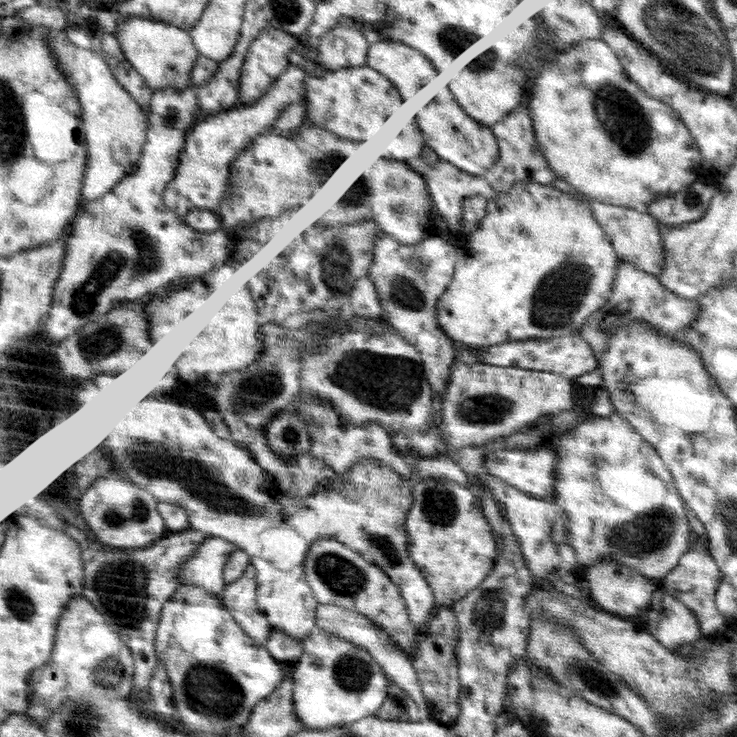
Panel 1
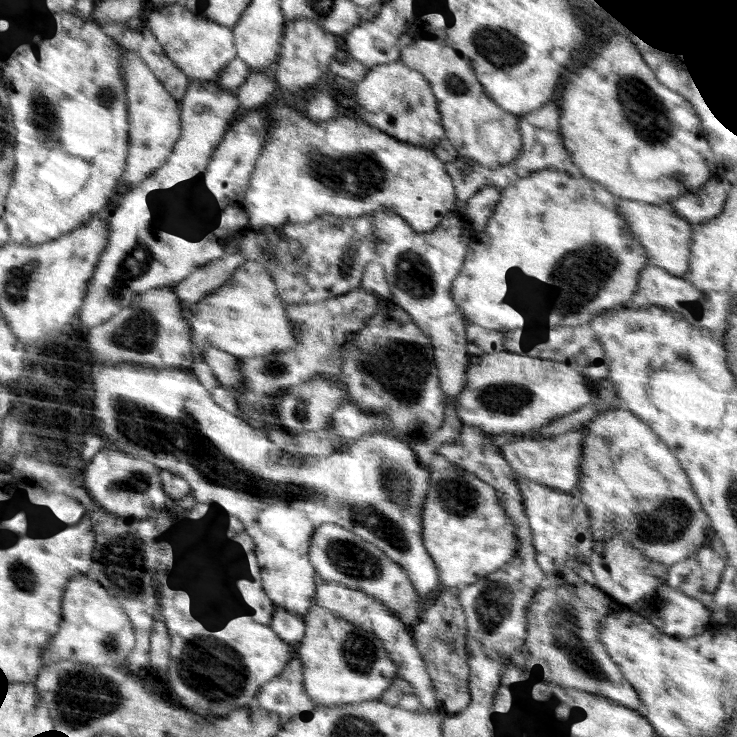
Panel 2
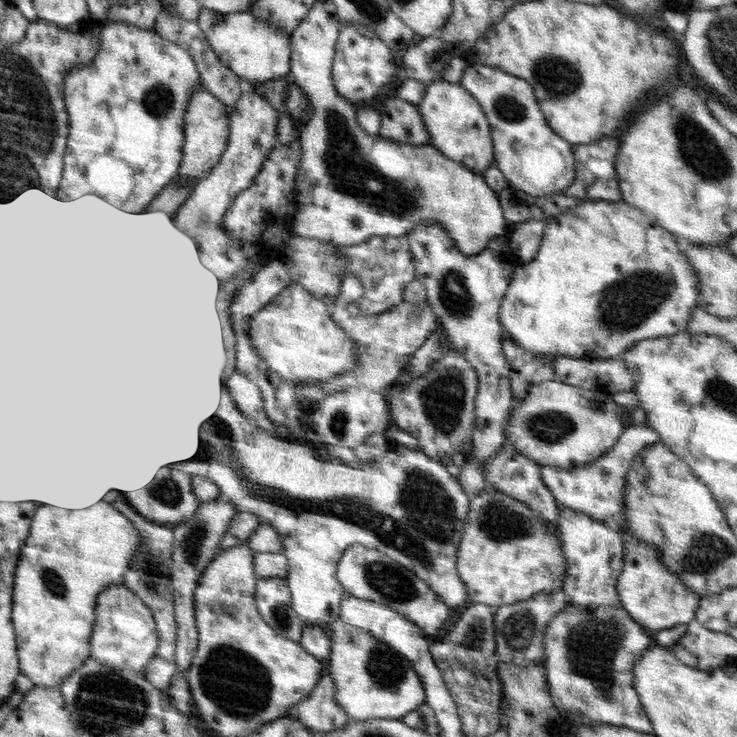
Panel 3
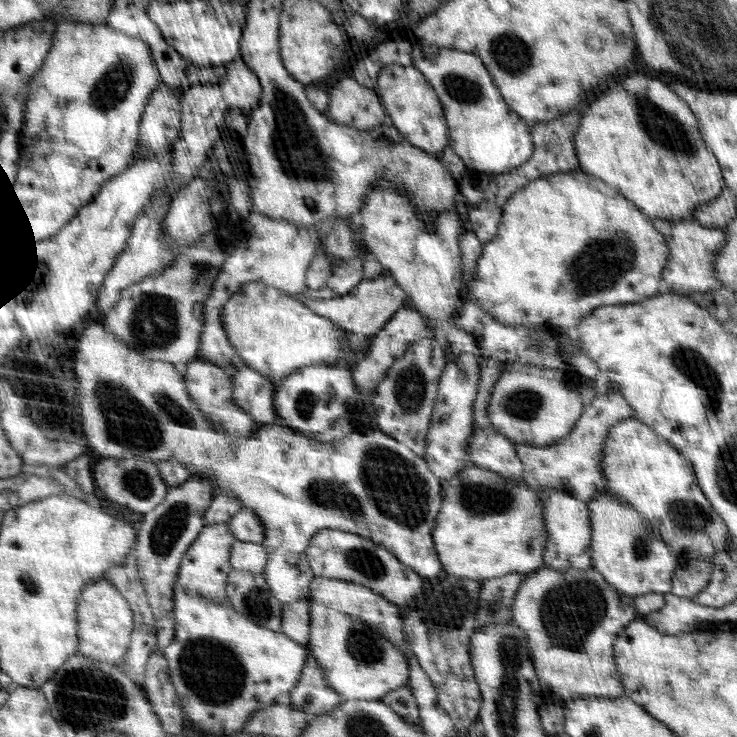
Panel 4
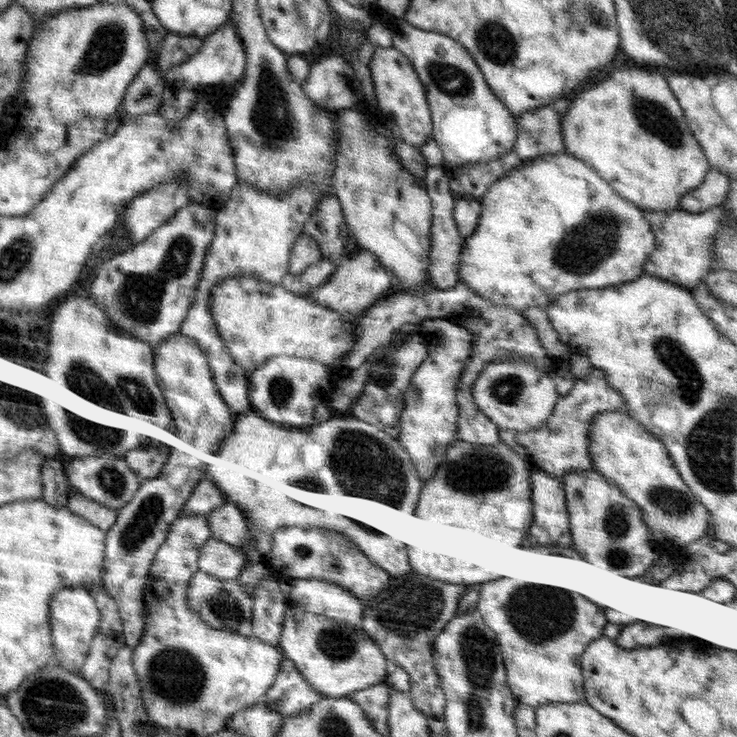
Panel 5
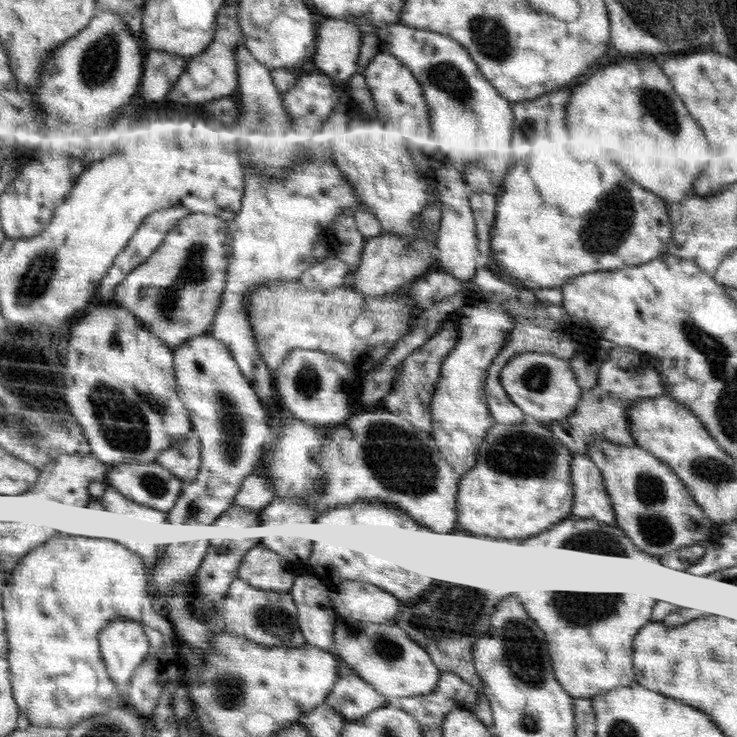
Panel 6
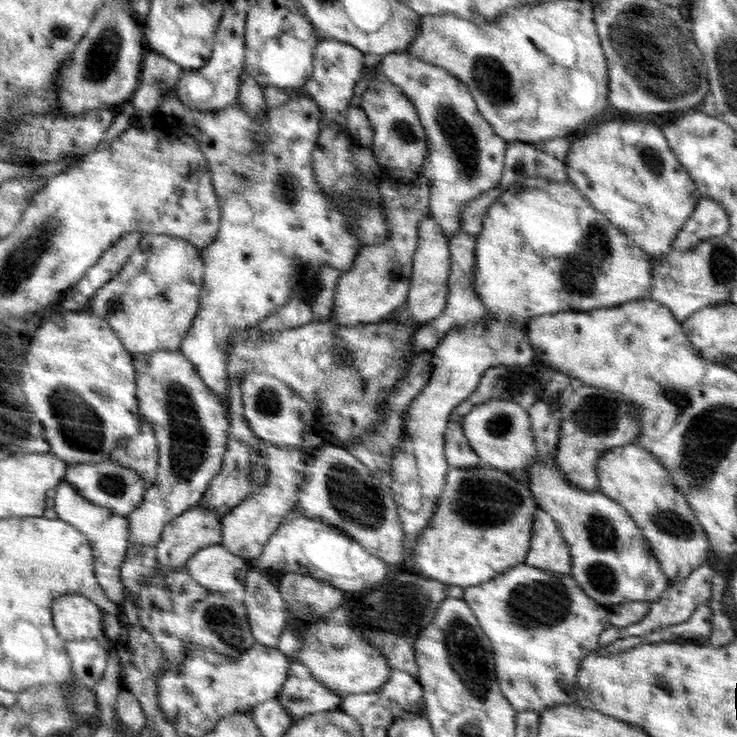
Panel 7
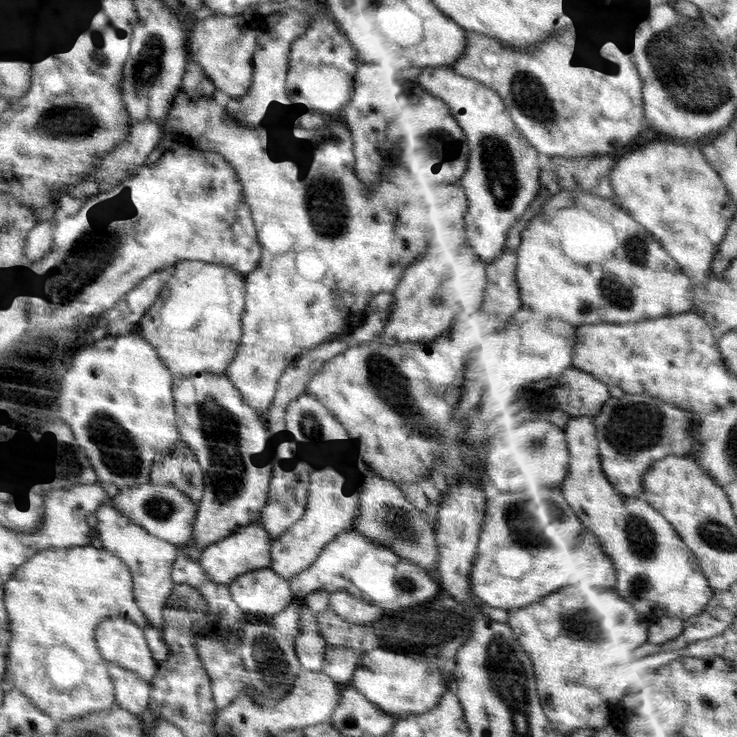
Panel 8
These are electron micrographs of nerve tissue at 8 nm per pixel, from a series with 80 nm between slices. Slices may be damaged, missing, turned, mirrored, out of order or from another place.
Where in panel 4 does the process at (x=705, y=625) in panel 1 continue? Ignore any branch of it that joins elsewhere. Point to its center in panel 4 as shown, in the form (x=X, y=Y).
(x=688, y=582)

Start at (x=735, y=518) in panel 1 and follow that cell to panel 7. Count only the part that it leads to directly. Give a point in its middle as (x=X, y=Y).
(x=698, y=418)

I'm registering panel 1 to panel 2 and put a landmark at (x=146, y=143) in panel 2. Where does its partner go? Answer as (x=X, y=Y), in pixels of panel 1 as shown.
(x=111, y=146)

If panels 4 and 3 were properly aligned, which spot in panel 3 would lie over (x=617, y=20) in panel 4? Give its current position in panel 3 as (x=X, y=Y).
(x=671, y=52)

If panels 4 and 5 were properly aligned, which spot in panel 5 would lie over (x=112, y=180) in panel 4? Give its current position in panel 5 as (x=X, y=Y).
(x=91, y=157)

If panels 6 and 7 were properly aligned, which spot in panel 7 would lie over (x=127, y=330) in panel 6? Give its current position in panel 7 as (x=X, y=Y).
(x=92, y=339)

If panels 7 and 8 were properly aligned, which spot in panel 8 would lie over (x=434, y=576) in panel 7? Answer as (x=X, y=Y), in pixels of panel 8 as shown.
(x=476, y=600)

